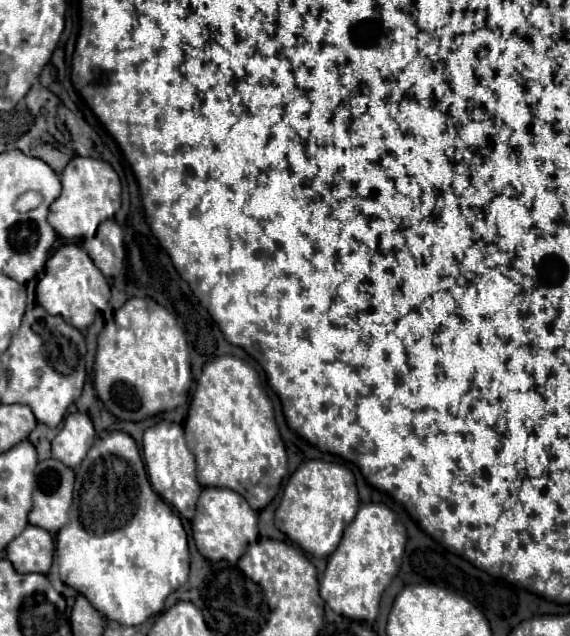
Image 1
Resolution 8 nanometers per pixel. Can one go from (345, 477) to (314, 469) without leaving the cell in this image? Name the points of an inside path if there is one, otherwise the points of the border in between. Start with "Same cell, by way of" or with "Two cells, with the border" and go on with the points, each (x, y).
Same cell, by way of (318, 465)

